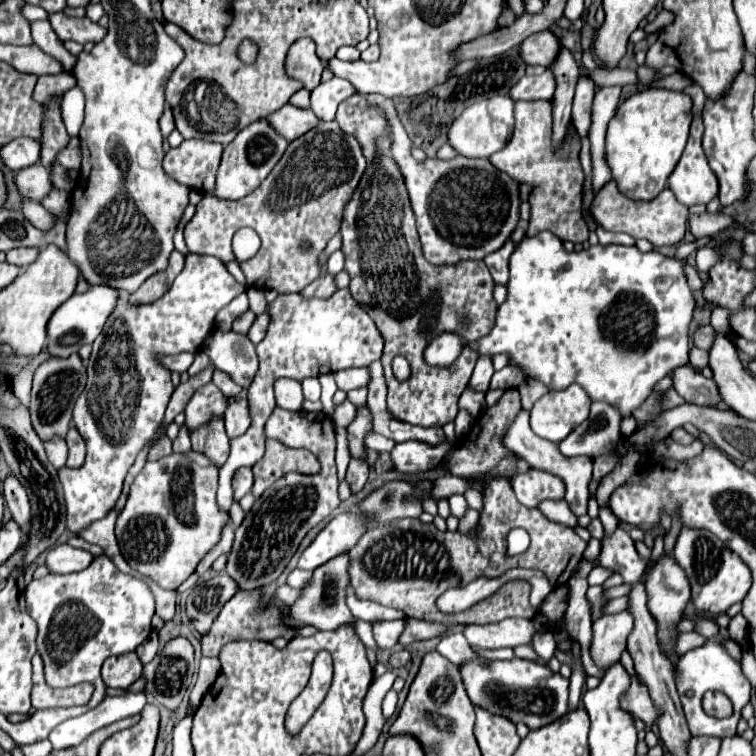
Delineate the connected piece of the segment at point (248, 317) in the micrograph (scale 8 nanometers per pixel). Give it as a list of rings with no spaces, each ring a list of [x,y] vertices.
[[[248,310],[246,314],[242,314],[242,316],[238,318],[238,322],[232,326],[232,330],[234,330],[234,332],[242,332],[242,334],[246,336],[248,330],[250,330],[250,326],[254,324],[254,320],[256,320],[256,314]]]

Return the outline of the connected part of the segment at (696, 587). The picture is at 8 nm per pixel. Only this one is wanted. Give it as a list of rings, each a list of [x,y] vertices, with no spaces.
[[[682,526],[674,548],[674,560],[678,560],[688,576],[692,586],[692,604],[700,612],[708,612],[714,616],[724,614],[732,604],[744,600],[752,584],[748,566],[734,552],[730,552],[730,548],[726,548],[722,540],[706,530]]]

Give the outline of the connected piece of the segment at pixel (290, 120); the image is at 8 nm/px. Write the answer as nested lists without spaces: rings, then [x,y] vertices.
[[[292,104],[282,106],[280,110],[268,116],[268,122],[288,140],[296,140],[298,136],[306,134],[310,128],[316,128],[322,120],[310,108],[296,108]]]

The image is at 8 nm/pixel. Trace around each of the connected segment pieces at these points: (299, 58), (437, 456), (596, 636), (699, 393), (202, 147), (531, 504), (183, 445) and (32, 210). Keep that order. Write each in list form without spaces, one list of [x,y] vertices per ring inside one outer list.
[[[301,38],[294,42],[286,56],[286,74],[300,80],[306,90],[314,90],[320,84],[322,62],[316,56],[316,46],[312,39]]]
[[[396,442],[396,446],[390,452],[390,458],[400,472],[424,472],[432,466],[436,466],[446,452],[456,445],[440,444],[440,446],[430,446],[426,442]]]
[[[628,612],[602,616],[594,620],[590,656],[598,668],[606,670],[620,660],[622,650],[626,650],[626,638],[630,630],[632,630],[632,616]]]
[[[680,366],[672,372],[674,390],[690,404],[698,406],[716,406],[722,402],[718,386],[712,378],[704,378],[692,366]]]
[[[184,140],[178,148],[170,148],[164,156],[164,168],[180,184],[202,194],[214,190],[222,144],[204,140]]]
[[[528,470],[512,478],[512,490],[518,502],[528,508],[536,508],[546,498],[564,498],[564,482],[542,470]]]
[[[186,426],[180,428],[180,434],[178,434],[178,438],[174,440],[174,444],[172,444],[172,452],[176,452],[176,454],[186,454],[186,452],[190,452],[190,436],[188,436]]]
[[[24,200],[24,206],[22,206],[22,212],[24,216],[32,222],[34,228],[46,232],[46,230],[52,230],[54,224],[56,224],[56,218],[40,204],[40,202],[34,202],[34,200]]]

